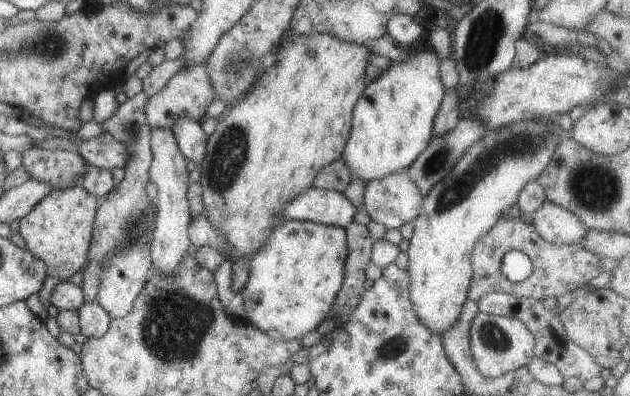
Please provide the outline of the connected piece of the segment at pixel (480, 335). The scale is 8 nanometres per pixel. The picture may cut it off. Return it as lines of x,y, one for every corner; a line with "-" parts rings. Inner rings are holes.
478,313
470,325
470,352
475,367
487,379
493,379
510,371
528,367
534,358
535,338
519,320

